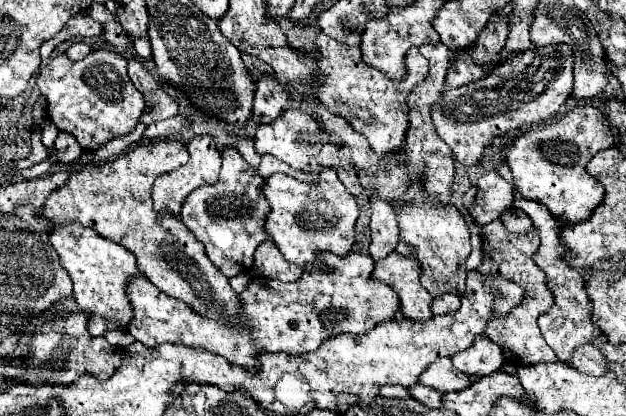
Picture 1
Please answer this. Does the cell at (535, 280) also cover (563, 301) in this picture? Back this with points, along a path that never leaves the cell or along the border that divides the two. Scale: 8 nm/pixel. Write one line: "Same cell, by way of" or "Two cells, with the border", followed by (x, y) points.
Two cells, with the border (536, 253), (533, 256), (534, 262), (546, 274), (548, 288), (554, 297), (554, 305), (539, 318)

